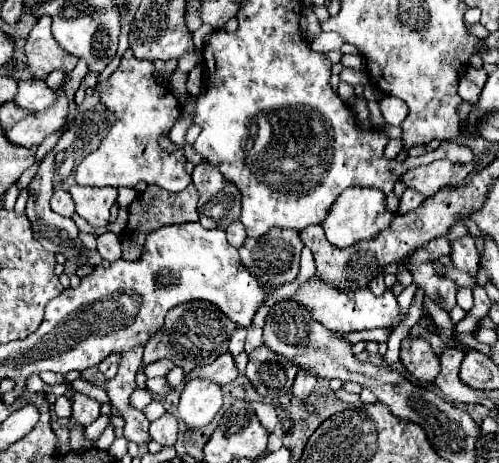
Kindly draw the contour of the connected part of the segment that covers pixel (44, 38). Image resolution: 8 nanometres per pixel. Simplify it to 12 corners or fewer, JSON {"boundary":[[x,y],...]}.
{"boundary":[[39,18],[25,54],[35,80],[55,70],[69,74],[77,58],[51,34],[51,18]]}

